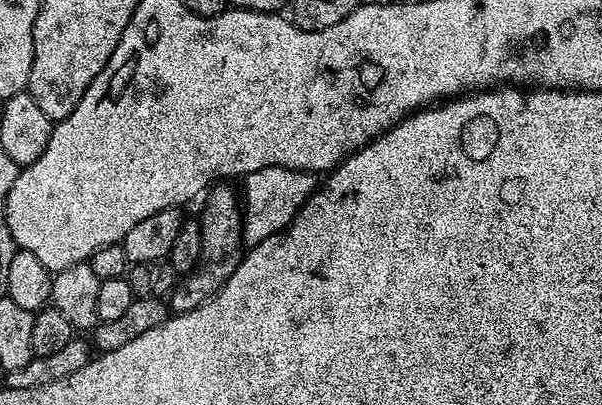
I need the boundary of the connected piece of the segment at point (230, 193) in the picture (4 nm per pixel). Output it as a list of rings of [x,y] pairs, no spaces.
[[[217,184],[208,191],[209,203],[205,206],[205,215],[199,218],[201,227],[201,258],[197,261],[194,273],[186,274],[178,281],[176,289],[171,294],[172,309],[179,314],[188,310],[198,310],[209,301],[224,282],[235,272],[235,268],[243,257],[241,240],[241,224],[243,221],[243,206],[239,194],[232,190],[232,185]]]

